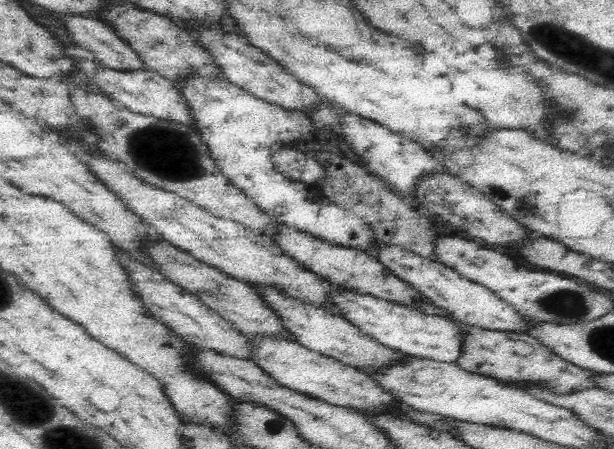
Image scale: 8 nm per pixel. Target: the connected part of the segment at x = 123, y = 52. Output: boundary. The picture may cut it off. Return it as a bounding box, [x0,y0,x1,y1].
[67,16,144,73]

